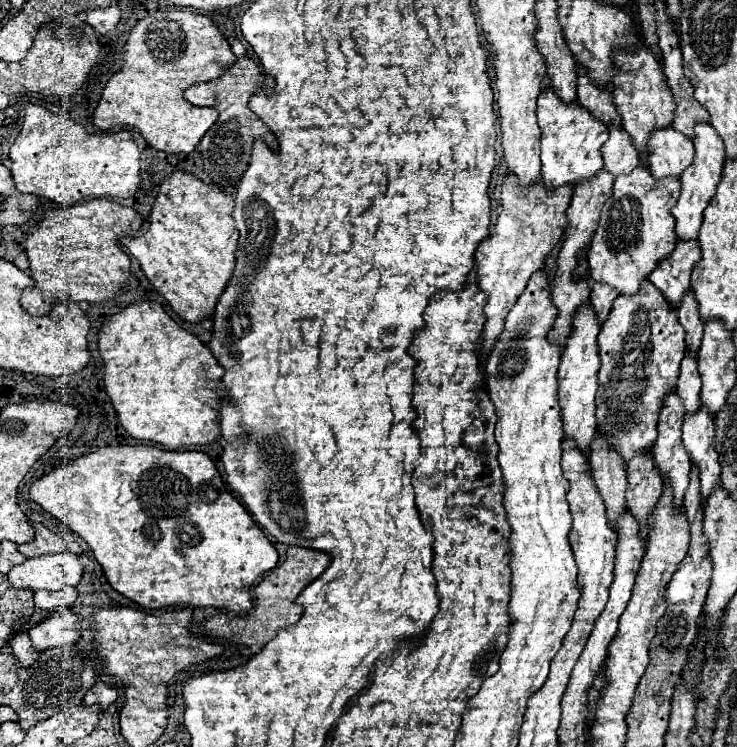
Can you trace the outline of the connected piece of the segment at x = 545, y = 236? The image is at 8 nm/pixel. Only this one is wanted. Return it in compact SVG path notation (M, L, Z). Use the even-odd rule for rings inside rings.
M506 172L502 182L502 198L500 198L500 214L494 224L494 232L484 238L484 242L476 250L476 276L480 290L486 292L488 302L484 306L486 326L484 326L484 342L478 350L482 364L486 356L492 352L498 334L504 330L504 318L508 310L514 306L516 298L526 288L530 276L544 266L548 252L562 240L568 220L566 210L570 206L574 186L560 186L560 190L548 190L544 182L536 182L528 190L520 190L520 184L512 174Z

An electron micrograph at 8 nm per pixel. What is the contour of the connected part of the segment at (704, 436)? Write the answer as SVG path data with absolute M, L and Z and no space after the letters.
M700 406L696 414L686 414L684 418L684 446L692 458L692 462L700 468L700 482L702 482L702 498L706 500L714 486L720 480L720 464L718 454L714 450L714 418L708 418L708 410Z

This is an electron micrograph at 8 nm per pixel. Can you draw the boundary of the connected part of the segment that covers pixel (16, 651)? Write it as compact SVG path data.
M26 630L18 632L16 636L12 636L8 644L10 644L10 648L12 648L12 654L20 660L22 666L32 666L32 664L38 660L38 656L40 656L40 652L32 646Z

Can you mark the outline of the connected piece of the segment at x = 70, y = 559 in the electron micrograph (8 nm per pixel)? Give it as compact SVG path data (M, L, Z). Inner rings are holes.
M72 552L46 554L28 558L24 564L14 566L8 572L8 578L16 588L60 590L64 586L76 586L80 582L82 564Z

